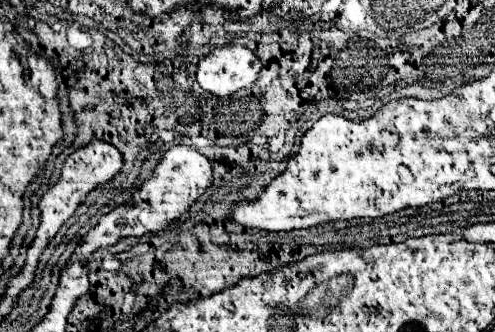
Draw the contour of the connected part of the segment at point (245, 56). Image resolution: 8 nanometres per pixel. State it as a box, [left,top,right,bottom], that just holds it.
[197,46,263,96]

